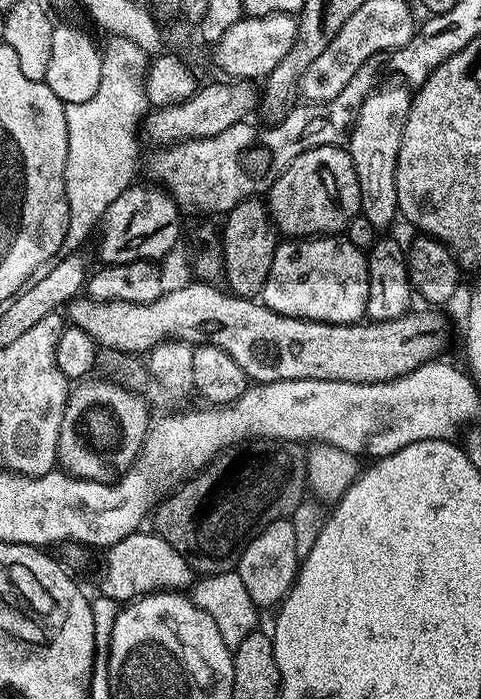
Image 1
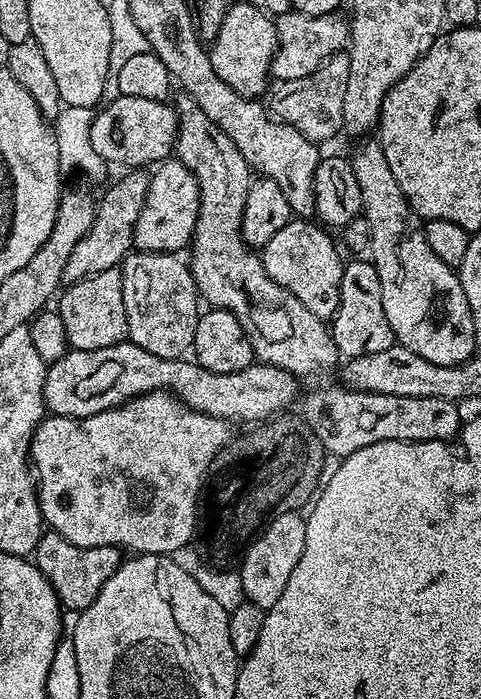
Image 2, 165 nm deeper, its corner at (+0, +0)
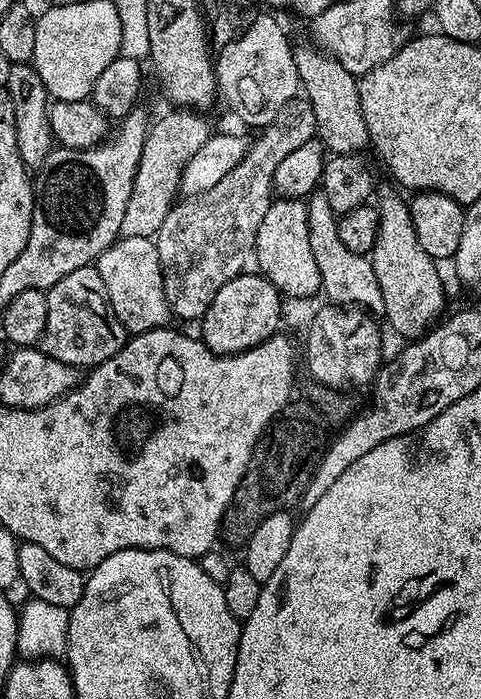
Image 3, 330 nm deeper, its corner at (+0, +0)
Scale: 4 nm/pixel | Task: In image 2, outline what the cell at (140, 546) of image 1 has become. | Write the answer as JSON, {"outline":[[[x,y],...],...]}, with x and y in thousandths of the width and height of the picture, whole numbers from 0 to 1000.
{"outline":[[[106,758],[85,765],[71,791],[75,813],[104,833],[112,850],[135,871],[152,870],[164,878],[204,856],[212,838],[247,815],[254,805],[252,785],[237,781],[154,781],[133,767]]]}

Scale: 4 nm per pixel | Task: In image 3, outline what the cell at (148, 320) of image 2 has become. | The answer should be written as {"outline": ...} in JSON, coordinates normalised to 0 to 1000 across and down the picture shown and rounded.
{"outline":[[[249,339],[206,366],[195,382],[212,396],[231,441],[264,476],[291,479],[351,465],[358,451],[345,432],[341,389],[314,339]]]}

